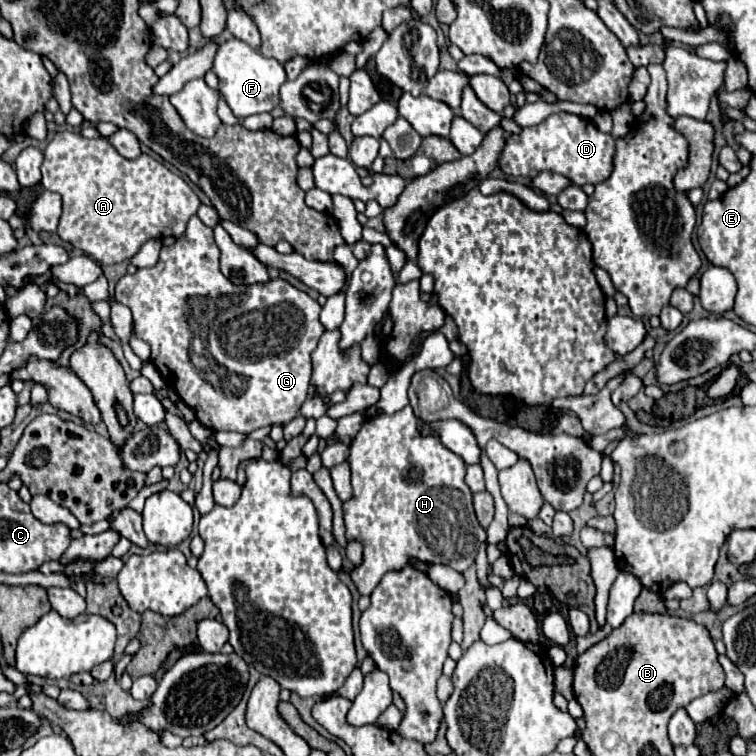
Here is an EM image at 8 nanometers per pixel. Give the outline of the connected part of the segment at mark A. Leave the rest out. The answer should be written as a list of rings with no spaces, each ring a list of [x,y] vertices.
[[[59,131],[43,153],[43,179],[41,185],[63,197],[63,215],[57,233],[63,241],[85,251],[91,259],[101,265],[129,261],[149,239],[161,237],[181,237],[189,217],[197,213],[201,205],[193,189],[175,173],[171,173],[163,163],[149,155],[141,155],[135,161],[125,159],[107,139],[85,139],[73,131]]]

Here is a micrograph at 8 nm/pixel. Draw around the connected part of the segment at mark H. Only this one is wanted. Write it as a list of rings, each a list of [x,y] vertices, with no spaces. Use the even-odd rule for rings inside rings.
[[[403,407],[401,411],[393,413],[393,415],[377,415],[377,417],[371,417],[363,423],[361,431],[357,433],[357,437],[351,441],[351,455],[349,455],[349,465],[351,465],[351,485],[353,485],[353,497],[349,501],[345,501],[345,537],[347,539],[359,539],[365,547],[363,551],[363,561],[361,565],[353,567],[353,569],[346,570],[351,575],[357,591],[361,595],[371,595],[371,591],[375,589],[375,585],[381,581],[383,573],[391,571],[391,569],[401,569],[403,565],[407,565],[407,559],[409,557],[417,557],[421,561],[427,561],[427,563],[443,563],[443,565],[449,565],[453,567],[455,571],[465,571],[467,567],[471,567],[475,563],[475,557],[477,557],[477,551],[481,547],[481,543],[485,543],[485,529],[479,525],[477,517],[475,517],[475,511],[473,511],[473,499],[471,499],[471,489],[465,485],[465,461],[461,457],[457,457],[455,453],[451,453],[449,449],[445,449],[435,437],[421,437],[419,433],[415,433],[417,429],[417,421],[415,421],[415,415],[411,411],[411,407]],[[445,517],[453,517],[457,521],[445,521]]]

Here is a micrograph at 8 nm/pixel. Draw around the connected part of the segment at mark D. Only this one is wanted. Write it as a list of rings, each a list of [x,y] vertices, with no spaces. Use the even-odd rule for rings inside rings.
[[[555,113],[543,123],[525,127],[521,135],[511,135],[503,153],[499,167],[515,177],[535,177],[541,171],[553,171],[569,177],[573,185],[597,185],[611,175],[611,161],[615,153],[615,139],[607,133],[601,133],[591,119]]]

